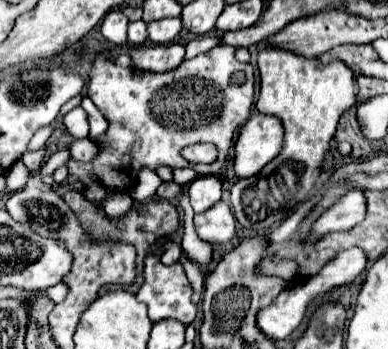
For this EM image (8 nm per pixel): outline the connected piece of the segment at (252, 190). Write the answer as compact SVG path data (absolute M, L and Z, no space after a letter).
M274 44L260 48L258 52L258 70L260 70L260 98L256 102L258 112L262 114L276 114L280 116L284 124L284 144L282 152L268 164L264 170L252 178L242 178L232 186L232 212L242 228L254 230L256 234L268 234L276 224L282 224L292 212L294 206L302 204L310 190L314 188L314 182L320 174L322 160L328 152L330 140L336 132L336 124L344 110L354 106L356 102L356 86L354 86L354 74L348 66L344 66L342 60L334 62L320 62L318 58L304 58L290 50L276 48Z

